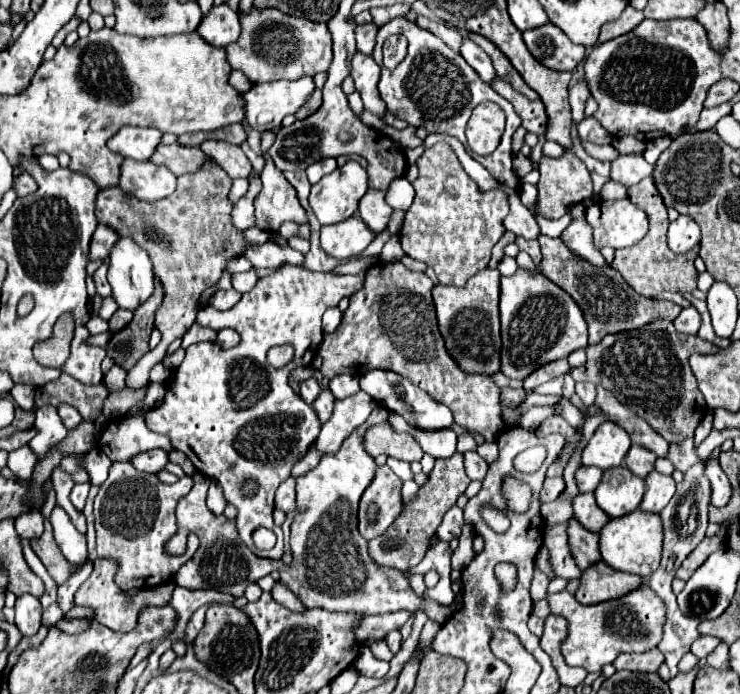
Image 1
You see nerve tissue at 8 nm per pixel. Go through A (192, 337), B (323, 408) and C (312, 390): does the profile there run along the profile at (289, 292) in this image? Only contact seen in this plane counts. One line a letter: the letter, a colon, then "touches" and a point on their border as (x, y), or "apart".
A: touches (198, 341)
B: touches (316, 413)
C: touches (304, 400)

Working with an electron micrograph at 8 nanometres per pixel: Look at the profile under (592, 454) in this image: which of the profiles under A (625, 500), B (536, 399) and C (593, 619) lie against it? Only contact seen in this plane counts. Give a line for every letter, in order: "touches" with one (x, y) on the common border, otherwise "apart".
A: touches (613, 468)
B: apart
C: apart

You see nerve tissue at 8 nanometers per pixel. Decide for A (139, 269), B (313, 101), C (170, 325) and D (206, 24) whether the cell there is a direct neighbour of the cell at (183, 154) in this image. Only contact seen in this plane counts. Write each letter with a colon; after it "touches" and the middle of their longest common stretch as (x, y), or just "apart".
A: apart
B: apart
C: touches (194, 170)
D: apart

